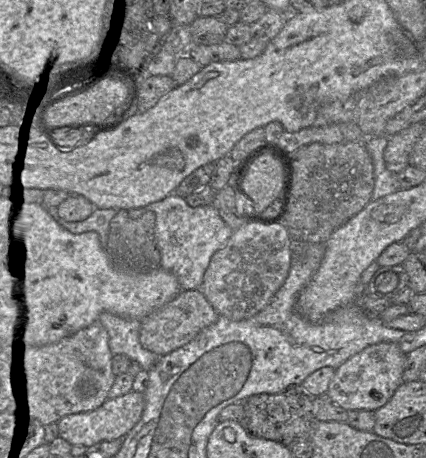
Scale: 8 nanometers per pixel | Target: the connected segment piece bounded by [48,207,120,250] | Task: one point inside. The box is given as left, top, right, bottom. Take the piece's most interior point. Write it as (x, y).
(99, 221)

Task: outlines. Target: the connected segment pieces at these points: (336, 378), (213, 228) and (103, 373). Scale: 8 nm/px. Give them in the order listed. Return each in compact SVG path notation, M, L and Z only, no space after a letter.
M382 342L370 345L347 359L335 369L326 396L346 411L368 410L374 412L392 397L403 383L406 353L398 344Z
M170 194L165 199L143 208L127 211L132 219L137 219L148 211L155 214L154 233L161 255L161 268L177 278L182 291L200 289L212 256L226 246L233 234L233 230L212 205L190 207L184 198L175 194Z
M99 320L57 343L28 346L19 351L15 400L28 419L41 419L50 425L58 423L65 416L95 410L108 399L116 375L112 371L113 354L109 348L109 335Z

